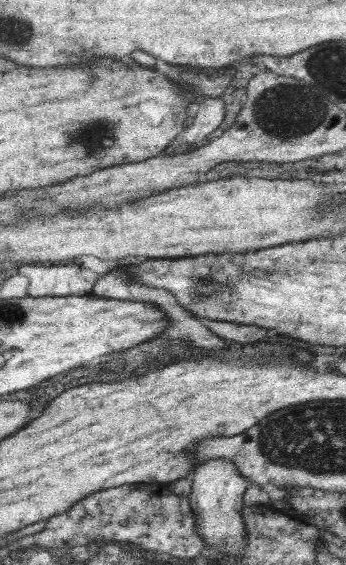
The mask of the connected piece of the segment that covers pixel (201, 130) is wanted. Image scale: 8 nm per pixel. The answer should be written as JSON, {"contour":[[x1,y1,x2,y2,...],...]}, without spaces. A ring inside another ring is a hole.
{"contour":[[221,96,206,97,205,101,199,103,199,110,195,114,196,118,191,119,186,128,179,133,177,142,192,146,191,144,201,142,203,138,208,137,225,118,224,105]]}

